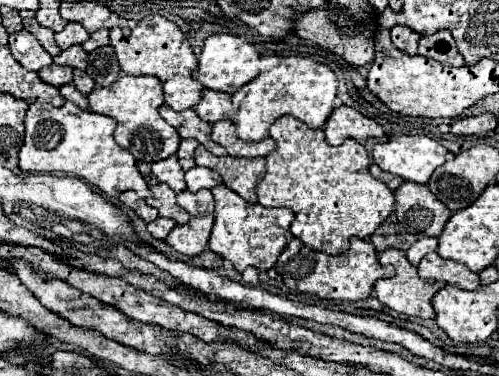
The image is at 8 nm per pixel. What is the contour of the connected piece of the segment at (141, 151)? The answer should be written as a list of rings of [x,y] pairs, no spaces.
[[[120,76],[108,88],[94,88],[88,94],[88,102],[92,112],[112,116],[118,122],[114,140],[124,150],[128,150],[136,160],[158,162],[176,154],[180,136],[176,128],[172,128],[158,114],[158,108],[164,104],[164,92],[162,92],[162,82],[156,76]]]

